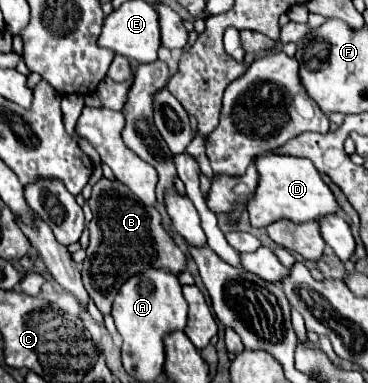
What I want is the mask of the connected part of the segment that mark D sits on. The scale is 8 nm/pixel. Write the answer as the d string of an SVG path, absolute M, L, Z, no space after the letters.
M267 152L255 158L255 168L259 172L259 182L257 182L257 190L247 202L251 226L255 228L269 226L281 218L289 218L301 224L307 220L319 220L321 216L331 212L339 212L339 204L335 196L331 194L321 174L307 158L295 158L285 154L279 156L275 152Z

